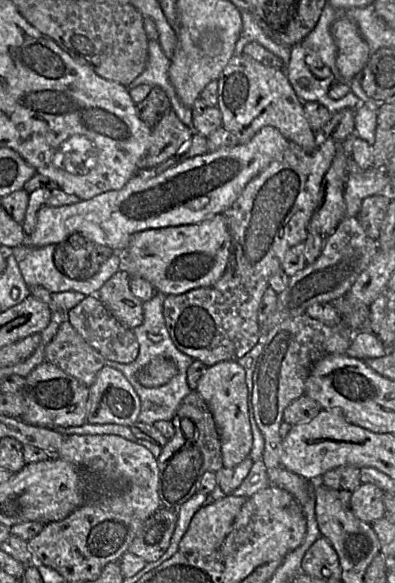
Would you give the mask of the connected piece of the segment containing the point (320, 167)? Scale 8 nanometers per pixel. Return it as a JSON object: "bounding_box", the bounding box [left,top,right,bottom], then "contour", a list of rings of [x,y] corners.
{"bounding_box":[163,108,355,367],"contour":[[[346,108],[334,114],[331,120],[324,127],[322,127],[320,131],[316,132],[317,146],[312,151],[306,151],[300,145],[295,144],[294,142],[290,142],[282,158],[269,164],[266,169],[264,169],[259,175],[251,180],[239,194],[234,203],[224,211],[223,214],[232,235],[231,253],[224,274],[218,281],[210,286],[193,289],[179,295],[166,295],[163,302],[163,315],[167,330],[170,334],[172,342],[180,352],[189,355],[194,360],[201,361],[203,364],[209,367],[221,361],[236,361],[237,359],[242,358],[244,355],[246,355],[257,345],[260,337],[258,309],[264,293],[269,288],[269,279],[281,268],[287,251],[293,246],[296,246],[297,244],[304,242],[307,239],[308,224],[310,222],[310,219],[314,212],[322,204],[325,196],[325,175],[328,172],[335,157],[337,144],[346,140],[349,136],[354,134],[354,116],[355,110],[352,108]]]}

